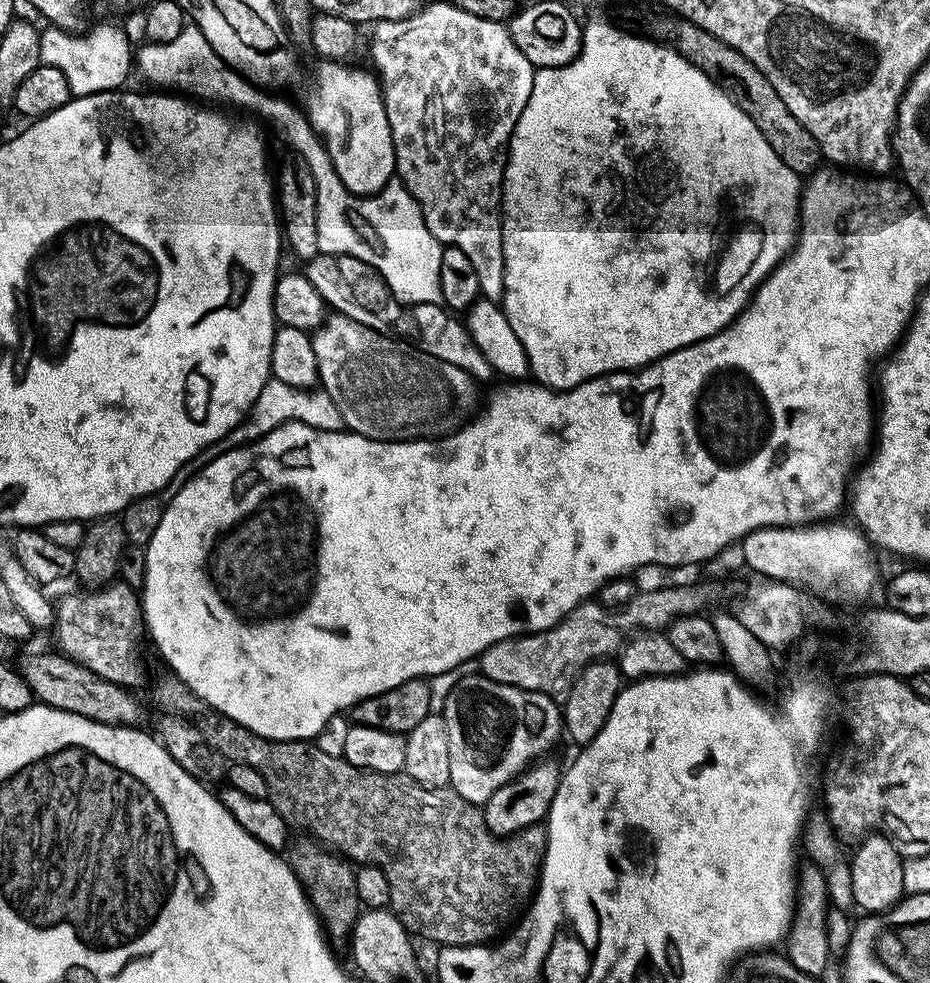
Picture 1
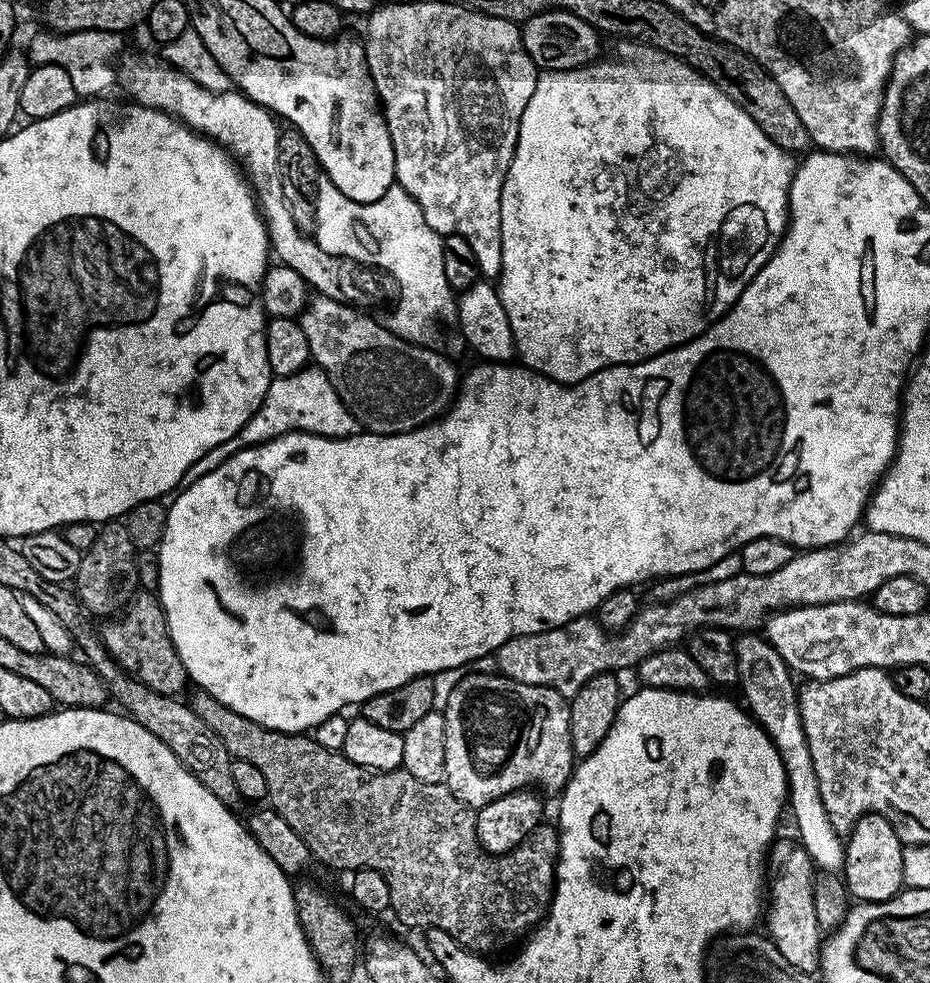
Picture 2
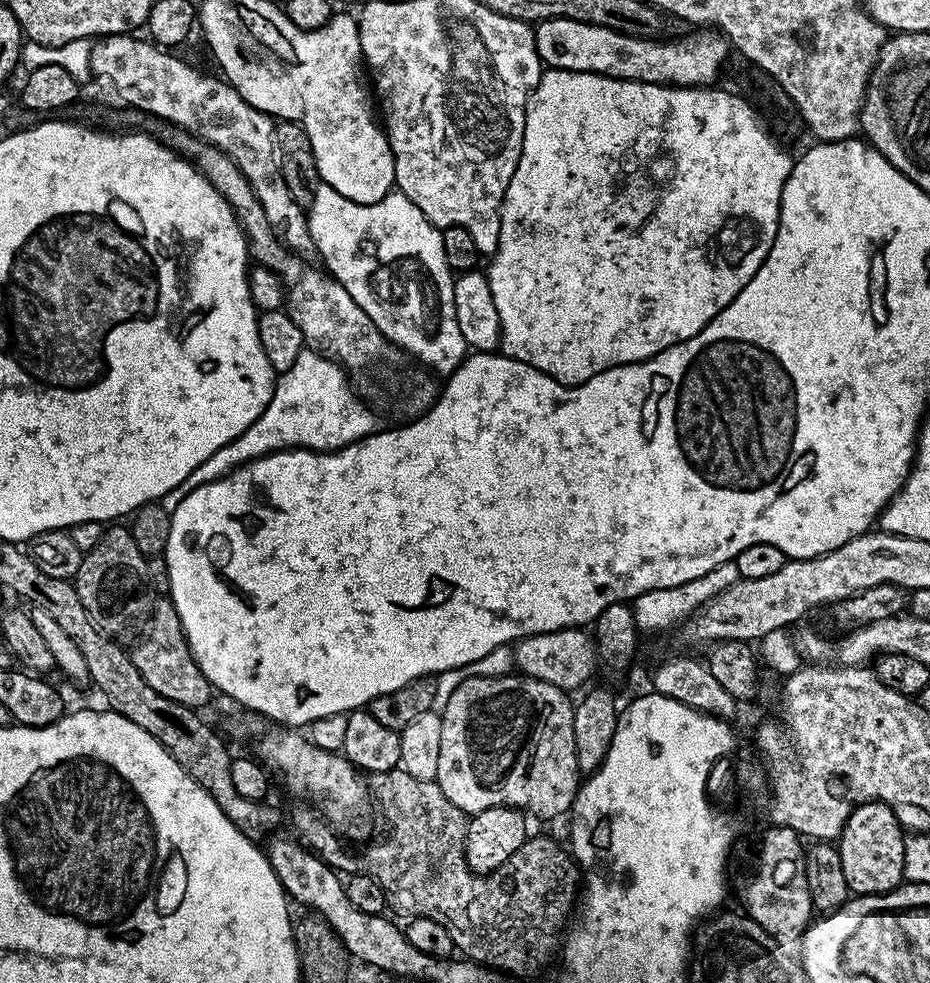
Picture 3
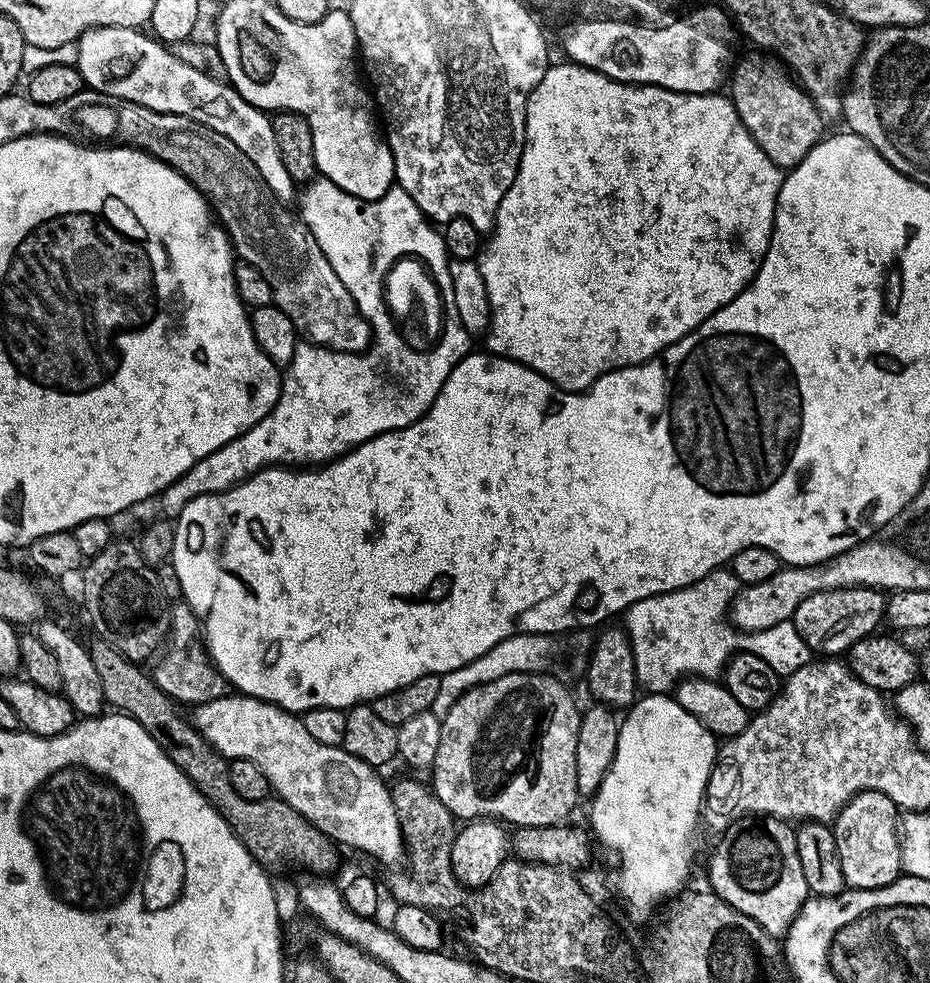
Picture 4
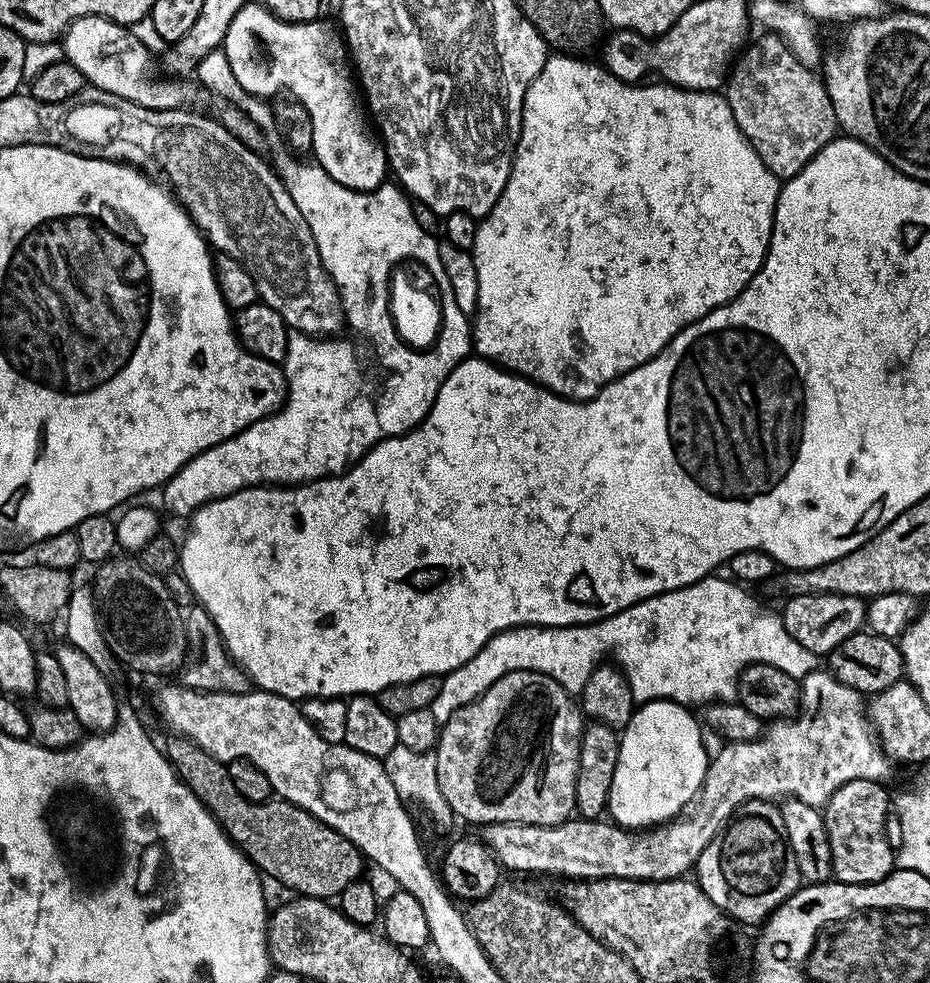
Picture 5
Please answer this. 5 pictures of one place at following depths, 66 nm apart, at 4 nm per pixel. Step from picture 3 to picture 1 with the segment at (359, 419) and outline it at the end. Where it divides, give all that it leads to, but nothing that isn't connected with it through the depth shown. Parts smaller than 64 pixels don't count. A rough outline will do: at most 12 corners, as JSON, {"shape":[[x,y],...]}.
{"shape":[[269,379],[251,412],[191,467],[203,470],[283,424],[339,432],[344,419],[323,390]]}

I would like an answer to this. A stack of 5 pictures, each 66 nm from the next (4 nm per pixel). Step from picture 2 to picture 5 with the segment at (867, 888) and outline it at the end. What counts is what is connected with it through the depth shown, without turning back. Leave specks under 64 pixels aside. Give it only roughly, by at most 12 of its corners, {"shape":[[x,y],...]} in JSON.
{"shape":[[878,780],[834,790],[822,809],[839,883],[894,870],[888,792]]}

